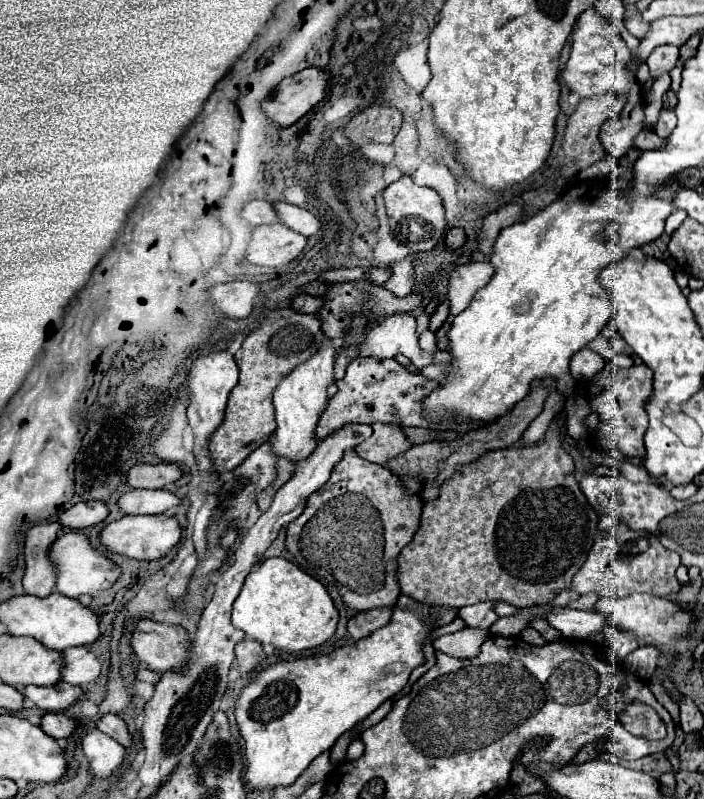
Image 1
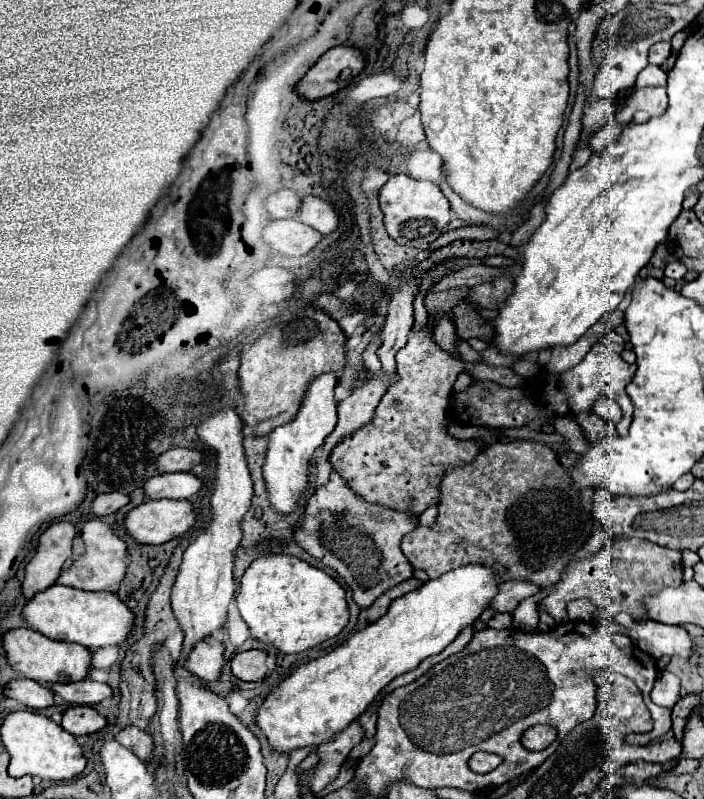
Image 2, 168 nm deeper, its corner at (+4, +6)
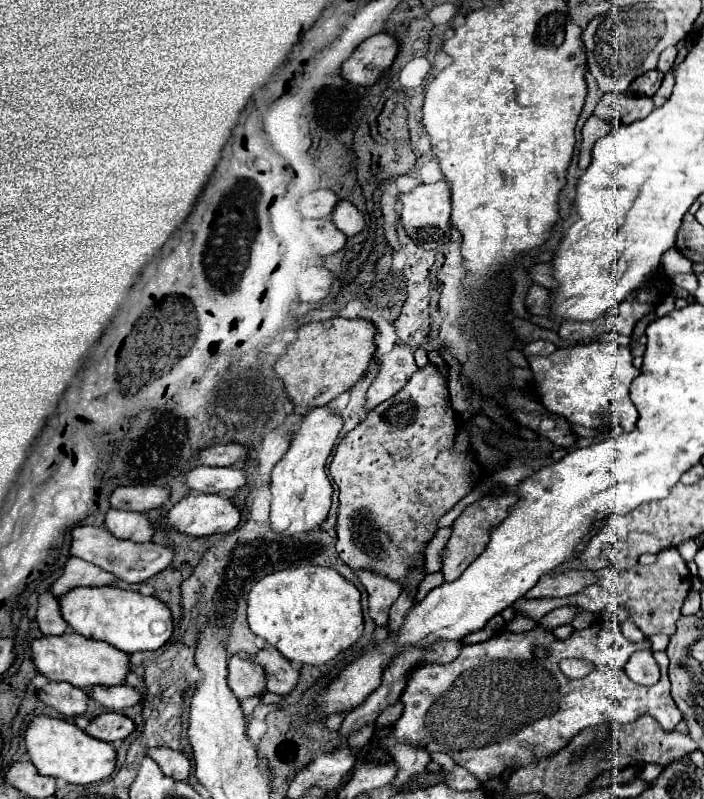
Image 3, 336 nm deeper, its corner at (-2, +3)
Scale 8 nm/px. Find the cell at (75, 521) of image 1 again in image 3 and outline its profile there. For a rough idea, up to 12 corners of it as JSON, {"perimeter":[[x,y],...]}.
{"perimeter":[[118,487],[110,507],[148,511],[168,499],[164,487]]}

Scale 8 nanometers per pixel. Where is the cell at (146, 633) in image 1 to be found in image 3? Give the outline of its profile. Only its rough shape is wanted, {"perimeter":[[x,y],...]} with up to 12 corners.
{"perimeter":[[250,655],[228,659],[228,687],[238,697],[264,693],[264,669]]}

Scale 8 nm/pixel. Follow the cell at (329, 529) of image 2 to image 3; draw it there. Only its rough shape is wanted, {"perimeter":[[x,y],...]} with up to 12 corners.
{"perimeter":[[358,569],[368,591],[368,613],[388,623],[402,585],[372,569]]}

